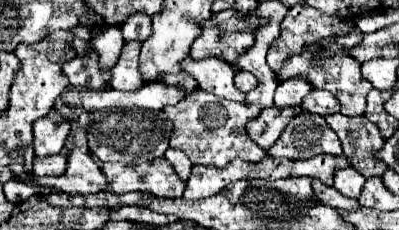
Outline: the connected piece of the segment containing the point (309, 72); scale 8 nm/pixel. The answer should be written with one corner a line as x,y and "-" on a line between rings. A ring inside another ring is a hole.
353,26
351,32
345,36
325,38
321,40
321,44
309,44
305,52
299,52
297,56
289,56
289,60
285,60
285,64
281,66
281,72
277,72
277,80
281,82
293,76
305,76
305,80
309,80
313,88
323,88
323,90
329,90
333,96
337,96
341,102
343,114
361,116
365,112
365,96
373,88
361,76
361,62
349,56
349,48
355,48
357,44
361,44
361,40
363,40
363,32
357,26

